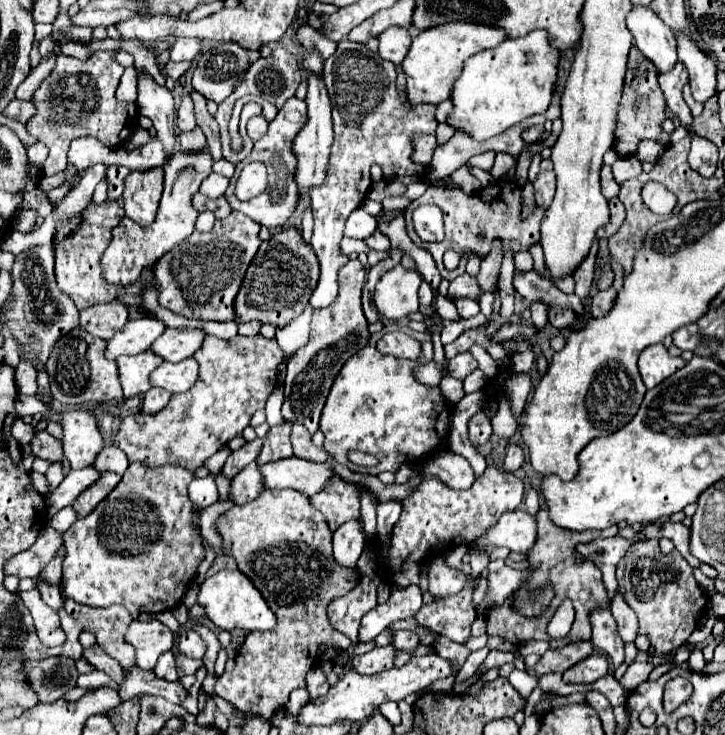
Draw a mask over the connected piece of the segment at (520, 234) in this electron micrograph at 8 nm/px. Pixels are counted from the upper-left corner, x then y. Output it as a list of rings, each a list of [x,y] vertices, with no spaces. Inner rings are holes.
[[[497,180],[493,184],[489,184],[485,188],[485,192],[477,192],[477,194],[463,194],[463,190],[441,190],[437,186],[429,186],[427,192],[423,196],[419,196],[417,200],[413,200],[405,210],[405,224],[407,224],[407,234],[409,238],[419,246],[419,248],[425,248],[435,264],[437,264],[437,270],[441,274],[441,278],[445,280],[453,280],[457,276],[461,276],[465,272],[465,266],[469,262],[469,254],[477,254],[481,260],[491,252],[491,242],[495,238],[501,240],[501,252],[505,254],[507,250],[513,252],[513,256],[517,252],[523,252],[523,250],[529,250],[533,244],[539,242],[539,224],[541,224],[541,218],[545,216],[545,210],[543,206],[535,206],[533,212],[529,214],[527,220],[521,220],[521,208],[523,208],[523,192],[517,184],[513,184],[511,180]],[[419,204],[435,204],[443,210],[443,222],[445,222],[445,238],[441,244],[429,244],[429,242],[421,242],[419,236],[415,234],[413,230],[413,222],[411,222],[411,212],[419,206]],[[479,232],[485,234],[485,238],[477,238]],[[445,250],[457,250],[463,254],[461,258],[461,264],[457,270],[453,272],[447,272],[443,268],[443,254]]]

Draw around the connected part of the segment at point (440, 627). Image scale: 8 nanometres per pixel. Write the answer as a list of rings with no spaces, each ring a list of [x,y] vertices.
[[[481,576],[475,580],[467,580],[465,590],[461,590],[461,594],[433,598],[431,604],[423,604],[423,608],[417,612],[417,622],[435,634],[465,644],[469,638],[471,624],[477,618],[473,590],[477,588],[479,580]]]

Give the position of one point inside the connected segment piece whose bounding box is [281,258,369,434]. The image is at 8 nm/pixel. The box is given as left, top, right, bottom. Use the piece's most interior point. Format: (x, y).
(337, 332)

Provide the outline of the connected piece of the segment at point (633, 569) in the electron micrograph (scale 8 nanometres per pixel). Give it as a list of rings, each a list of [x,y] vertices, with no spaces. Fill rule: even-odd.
[[[657,540],[633,544],[625,558],[617,564],[619,592],[639,618],[639,634],[645,634],[661,656],[673,654],[687,642],[701,618],[703,608],[707,606],[707,598],[697,586],[691,570],[693,568],[679,552],[663,554]]]

